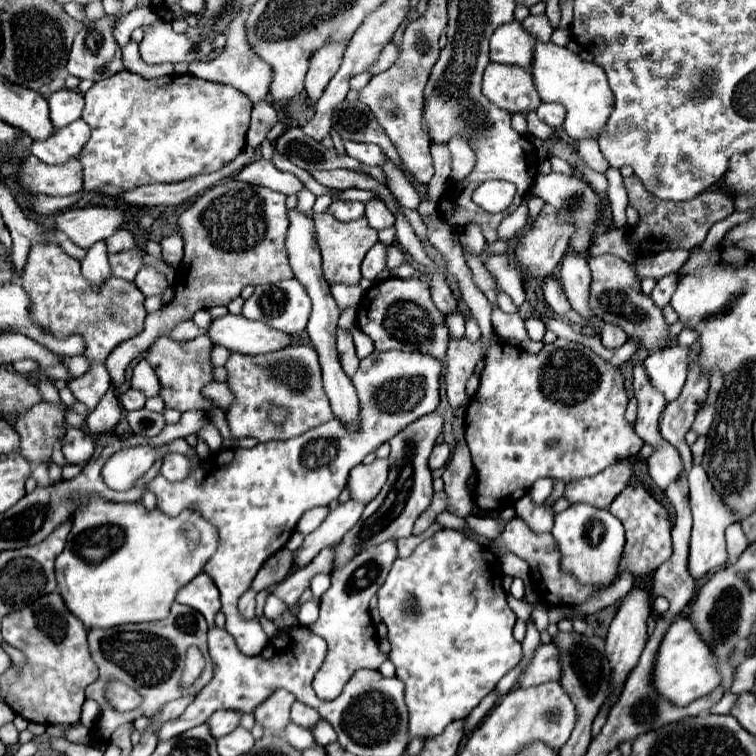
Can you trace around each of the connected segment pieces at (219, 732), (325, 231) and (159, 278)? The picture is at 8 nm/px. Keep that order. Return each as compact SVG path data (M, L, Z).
M216 711L210 719L208 719L208 725L212 729L212 735L218 739L218 737L224 737L228 735L230 731L234 731L238 725L240 725L240 711Z
M314 213L314 223L316 223L316 241L322 251L322 269L324 269L326 281L358 285L362 279L360 263L366 251L378 243L378 233L372 231L372 227L368 227L368 221L364 217L342 223L342 221L336 221L330 213Z
M144 265L144 267L140 269L140 273L136 275L134 283L136 283L136 287L138 287L146 297L150 297L150 295L162 295L162 293L170 287L166 275L160 273L160 271L156 271L156 269L150 267L150 265Z

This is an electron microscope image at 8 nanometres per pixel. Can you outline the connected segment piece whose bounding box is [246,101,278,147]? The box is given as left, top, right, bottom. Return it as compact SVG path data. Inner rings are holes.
M266 101L258 103L252 111L252 123L250 123L250 129L248 129L248 135L246 135L248 145L258 147L266 139L270 127L276 125L276 121L278 121L278 115L276 115L274 107Z

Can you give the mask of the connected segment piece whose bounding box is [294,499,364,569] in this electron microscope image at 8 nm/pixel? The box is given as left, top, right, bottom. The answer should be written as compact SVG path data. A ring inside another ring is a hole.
M352 499L330 511L328 517L322 521L322 525L314 529L310 535L306 535L304 545L298 551L294 551L294 565L300 569L308 565L322 549L340 543L344 533L348 533L354 527L354 523L360 519L362 511L364 503Z

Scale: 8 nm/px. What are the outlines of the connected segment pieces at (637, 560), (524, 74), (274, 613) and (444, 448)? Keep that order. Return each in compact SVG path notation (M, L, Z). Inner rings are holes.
M628 485L628 489L624 489L620 493L620 497L614 499L614 503L610 505L610 513L614 513L624 529L626 529L626 547L624 547L624 555L620 559L620 571L622 573L630 573L636 581L650 577L656 567L660 567L660 563L666 563L672 555L672 521L668 511L644 489L644 485Z
M490 63L484 73L482 81L482 93L500 109L506 109L510 113L528 113L536 111L540 107L540 97L536 95L536 87L532 87L532 73L516 67L516 65L500 65Z
M270 595L270 597L266 599L264 613L266 613L266 617L268 617L268 619L276 619L276 617L280 617L286 609L288 609L288 607L286 607L278 597L274 597L274 595Z
M438 443L430 455L430 469L434 471L434 469L444 467L448 463L450 455L452 455L452 447L448 443Z

